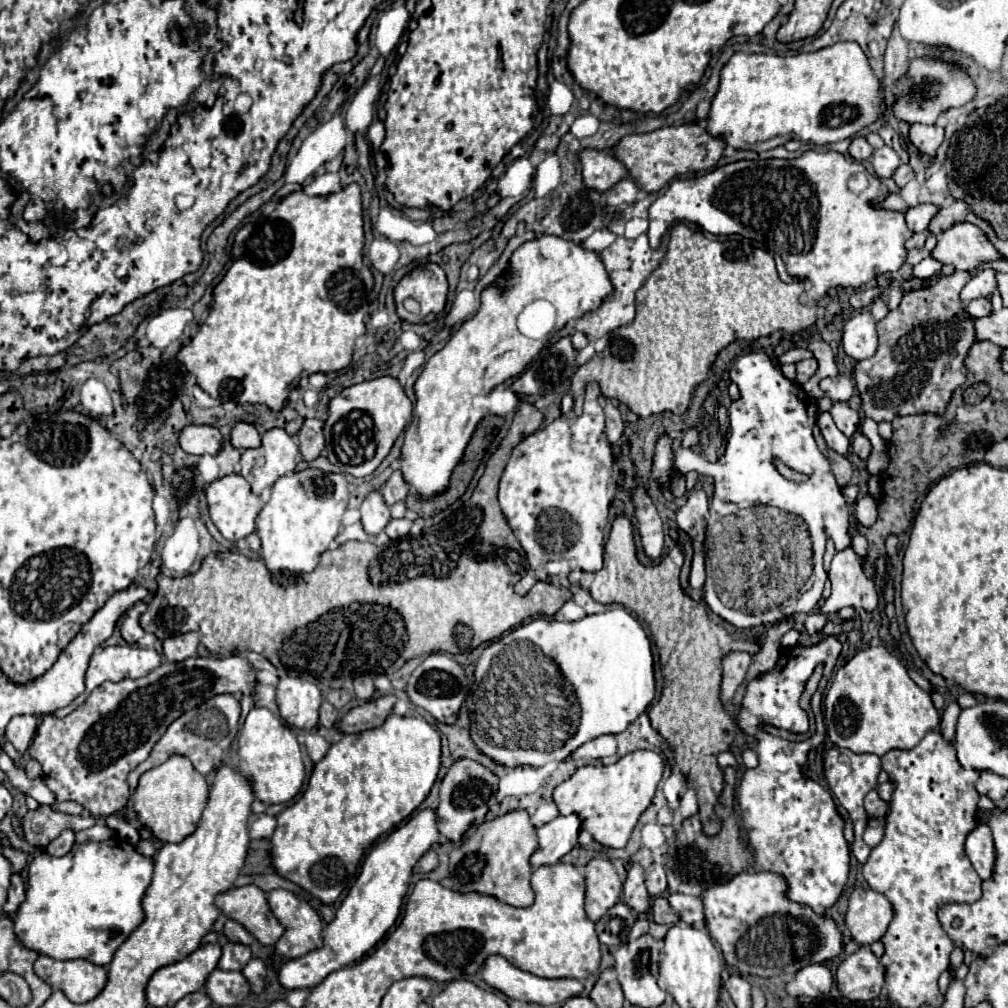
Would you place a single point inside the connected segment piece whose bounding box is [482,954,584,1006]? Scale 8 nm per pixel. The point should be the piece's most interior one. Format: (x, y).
(498, 972)

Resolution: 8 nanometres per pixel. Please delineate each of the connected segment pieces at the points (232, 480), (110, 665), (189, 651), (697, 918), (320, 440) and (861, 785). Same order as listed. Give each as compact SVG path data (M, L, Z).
M228 474L214 480L206 488L206 502L208 502L208 512L214 526L220 530L220 534L226 540L238 542L254 532L254 520L262 510L262 500L256 494L252 494L250 484L240 474Z
M106 646L92 654L90 666L86 670L86 690L80 694L68 708L60 712L60 716L66 716L70 710L80 706L86 696L100 686L106 680L118 682L126 676L130 678L144 678L152 670L156 670L162 664L162 656L154 648L138 648L138 646Z
M186 632L180 636L172 636L164 640L164 656L168 662L182 662L190 656L196 656L196 648L200 642L198 632Z
M670 894L668 896L670 904L674 904L674 908L678 910L680 918L686 922L686 924L702 924L704 922L704 906L702 906L702 900L696 898L696 896L686 896L686 894Z
M306 420L298 432L298 444L304 460L314 460L324 450L324 422L322 420Z
M830 748L826 752L826 758L824 758L824 778L830 786L830 790L836 794L838 802L848 810L852 822L854 822L854 834L856 834L856 840L852 844L852 854L858 858L860 864L864 864L870 856L870 848L864 844L862 840L862 834L864 834L864 828L868 824L868 816L866 816L866 810L864 810L864 796L874 790L878 786L878 774L880 774L880 758L876 754L854 754L850 752L848 748Z

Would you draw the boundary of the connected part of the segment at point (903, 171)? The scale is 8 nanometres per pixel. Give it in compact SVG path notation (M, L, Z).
M900 164L898 168L896 168L896 172L894 172L894 182L902 188L902 186L906 186L912 178L914 178L914 170L908 166L908 164Z

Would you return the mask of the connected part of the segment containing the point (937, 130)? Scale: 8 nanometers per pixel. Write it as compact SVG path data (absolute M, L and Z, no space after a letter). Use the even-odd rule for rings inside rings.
M912 124L910 126L910 142L928 156L934 156L938 146L944 140L944 128L940 126L926 126L926 124Z

